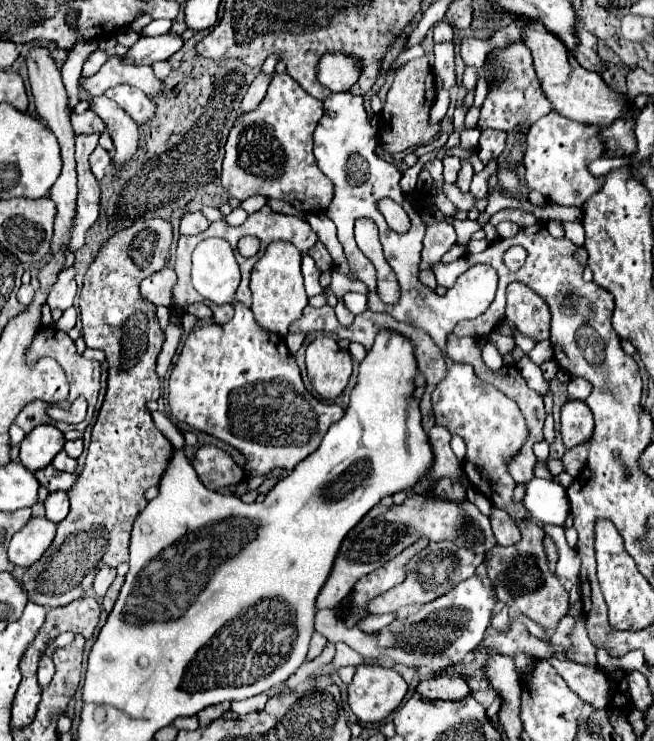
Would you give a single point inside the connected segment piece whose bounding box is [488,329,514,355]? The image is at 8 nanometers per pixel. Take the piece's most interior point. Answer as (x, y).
(504, 343)

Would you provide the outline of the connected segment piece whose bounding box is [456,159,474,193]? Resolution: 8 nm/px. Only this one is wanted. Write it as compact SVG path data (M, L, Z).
M464 159L464 161L462 161L462 169L460 169L460 173L458 173L456 185L460 187L460 191L462 191L462 193L469 191L470 181L472 181L472 175L474 175L472 165L470 165L470 167L464 167L464 165L470 165L470 161L466 161L466 159Z

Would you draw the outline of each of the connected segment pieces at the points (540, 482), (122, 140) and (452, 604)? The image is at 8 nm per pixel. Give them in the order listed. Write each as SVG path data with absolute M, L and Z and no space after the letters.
M534 477L524 483L524 491L522 503L536 523L564 527L564 521L570 515L570 501L566 489L556 479Z
M90 97L90 109L106 123L116 149L112 163L118 171L138 151L138 125L108 97Z
M474 575L456 585L454 591L442 595L442 599L430 601L422 605L416 613L410 613L406 617L396 617L390 625L386 625L374 635L368 635L358 627L344 627L342 621L336 621L332 609L322 609L316 613L316 631L324 635L330 643L342 641L350 645L366 659L366 663L378 663L378 659L386 657L392 659L396 665L444 673L460 665L466 659L466 655L470 655L482 643L496 603L498 601L492 589L484 585L482 577Z

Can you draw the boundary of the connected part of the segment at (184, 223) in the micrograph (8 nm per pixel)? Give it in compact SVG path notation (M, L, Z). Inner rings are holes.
M196 211L196 213L186 213L186 215L182 217L182 221L180 221L180 233L182 233L182 235L198 235L198 233L202 233L208 225L210 225L210 223L206 221L206 217L204 217L200 211Z

